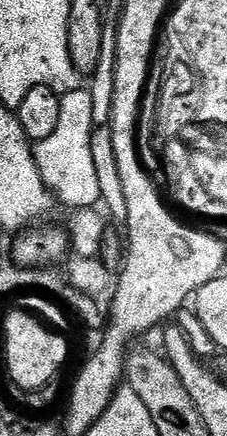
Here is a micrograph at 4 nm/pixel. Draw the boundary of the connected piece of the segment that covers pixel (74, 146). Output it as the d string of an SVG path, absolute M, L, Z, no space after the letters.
M89 89L68 92L60 101L60 121L50 136L33 144L40 177L59 204L69 209L94 209L102 202L96 164L92 162L92 93Z

